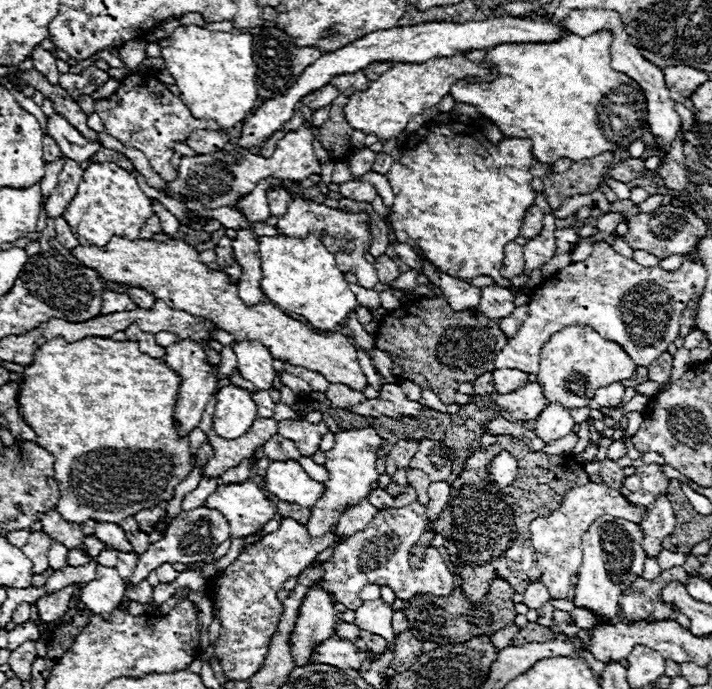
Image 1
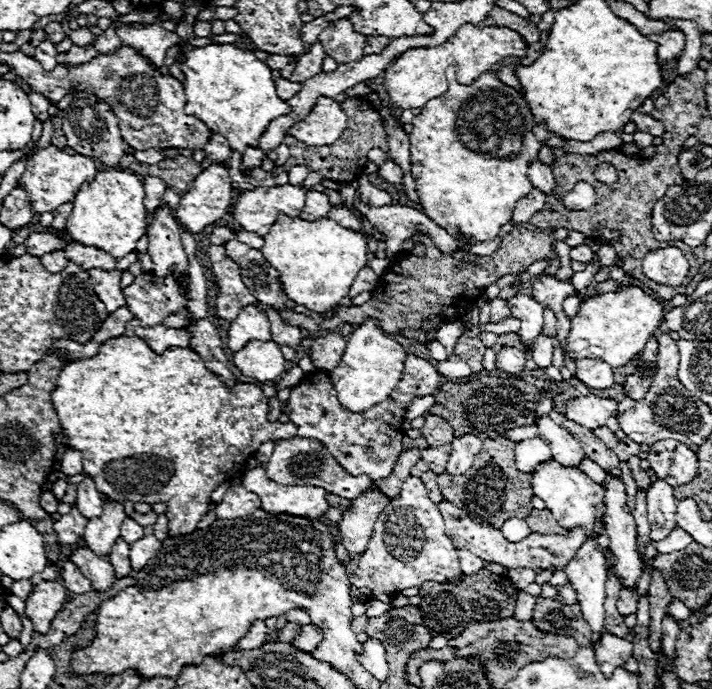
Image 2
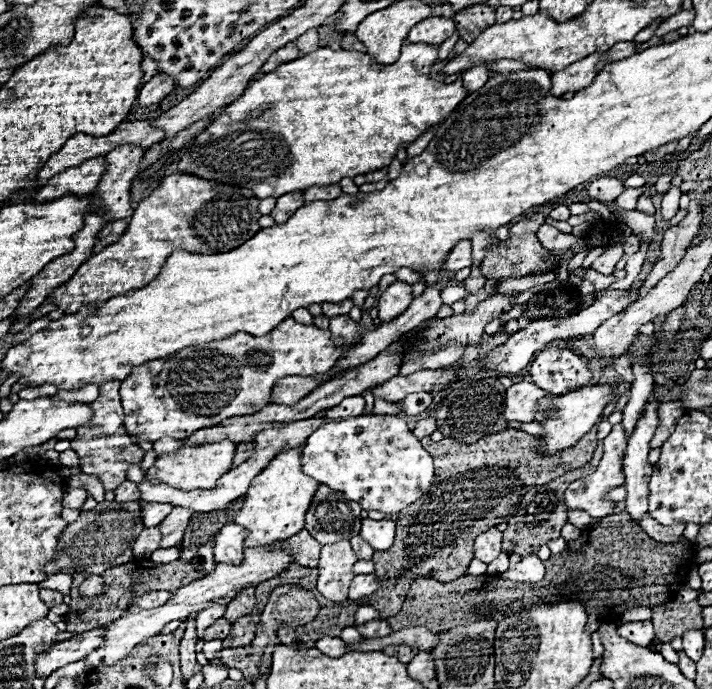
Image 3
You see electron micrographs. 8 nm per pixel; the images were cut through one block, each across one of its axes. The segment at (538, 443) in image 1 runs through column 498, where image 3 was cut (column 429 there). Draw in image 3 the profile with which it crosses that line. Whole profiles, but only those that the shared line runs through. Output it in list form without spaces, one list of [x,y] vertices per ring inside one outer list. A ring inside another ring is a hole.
[[[428,416],[428,418],[420,420],[420,422],[416,422],[416,428],[412,430],[412,434],[418,436],[418,438],[424,438],[424,436],[430,436],[434,430],[436,430],[436,420]]]

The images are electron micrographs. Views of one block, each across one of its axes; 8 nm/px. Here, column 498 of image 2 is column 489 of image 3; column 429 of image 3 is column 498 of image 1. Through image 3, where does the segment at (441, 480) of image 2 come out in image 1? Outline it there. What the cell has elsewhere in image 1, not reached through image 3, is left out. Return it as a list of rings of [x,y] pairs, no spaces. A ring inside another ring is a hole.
[[[498,436],[486,450],[476,450],[464,464],[464,472],[450,486],[450,500],[444,512],[434,522],[434,532],[444,536],[450,562],[462,578],[462,592],[470,602],[482,600],[488,586],[496,578],[504,578],[516,592],[524,592],[532,580],[538,580],[538,566],[530,542],[528,524],[558,508],[560,496],[588,482],[584,466],[574,456],[548,456],[544,452],[530,452],[520,440]],[[508,450],[518,460],[518,480],[502,492],[494,492],[486,480],[486,464],[500,452]]]

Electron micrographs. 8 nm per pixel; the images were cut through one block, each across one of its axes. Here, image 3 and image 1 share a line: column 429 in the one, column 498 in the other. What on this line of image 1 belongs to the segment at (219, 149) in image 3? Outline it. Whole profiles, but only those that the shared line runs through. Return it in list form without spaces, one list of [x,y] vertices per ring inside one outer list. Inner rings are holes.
[[[598,32],[594,36],[588,36],[588,38],[580,38],[576,34],[568,34],[564,36],[562,40],[558,42],[552,42],[552,44],[498,44],[490,50],[486,50],[486,58],[484,62],[488,66],[494,66],[498,70],[498,74],[504,78],[512,78],[512,80],[492,80],[492,82],[469,82],[468,80],[456,80],[452,90],[450,90],[450,96],[456,100],[456,102],[464,102],[464,104],[470,104],[474,106],[488,122],[492,122],[504,136],[520,136],[520,138],[528,138],[532,142],[532,152],[536,156],[538,162],[542,164],[550,164],[550,154],[562,154],[564,158],[570,158],[570,160],[586,160],[594,154],[604,154],[604,152],[616,152],[618,148],[628,148],[634,140],[638,140],[642,136],[642,132],[646,130],[646,102],[644,102],[644,92],[642,88],[630,80],[626,74],[622,72],[616,72],[612,70],[610,66],[610,42],[612,42],[612,36],[610,32]],[[598,120],[614,120],[614,142],[606,140],[604,134],[602,134],[602,128],[598,124]]]

